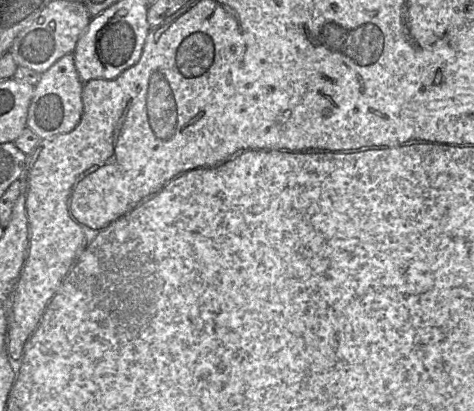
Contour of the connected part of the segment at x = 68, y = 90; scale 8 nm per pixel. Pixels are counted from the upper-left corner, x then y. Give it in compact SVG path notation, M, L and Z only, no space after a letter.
M73 53L57 60L40 75L40 79L34 87L33 97L28 108L27 127L33 130L40 139L72 131L82 118L84 83L76 69Z

